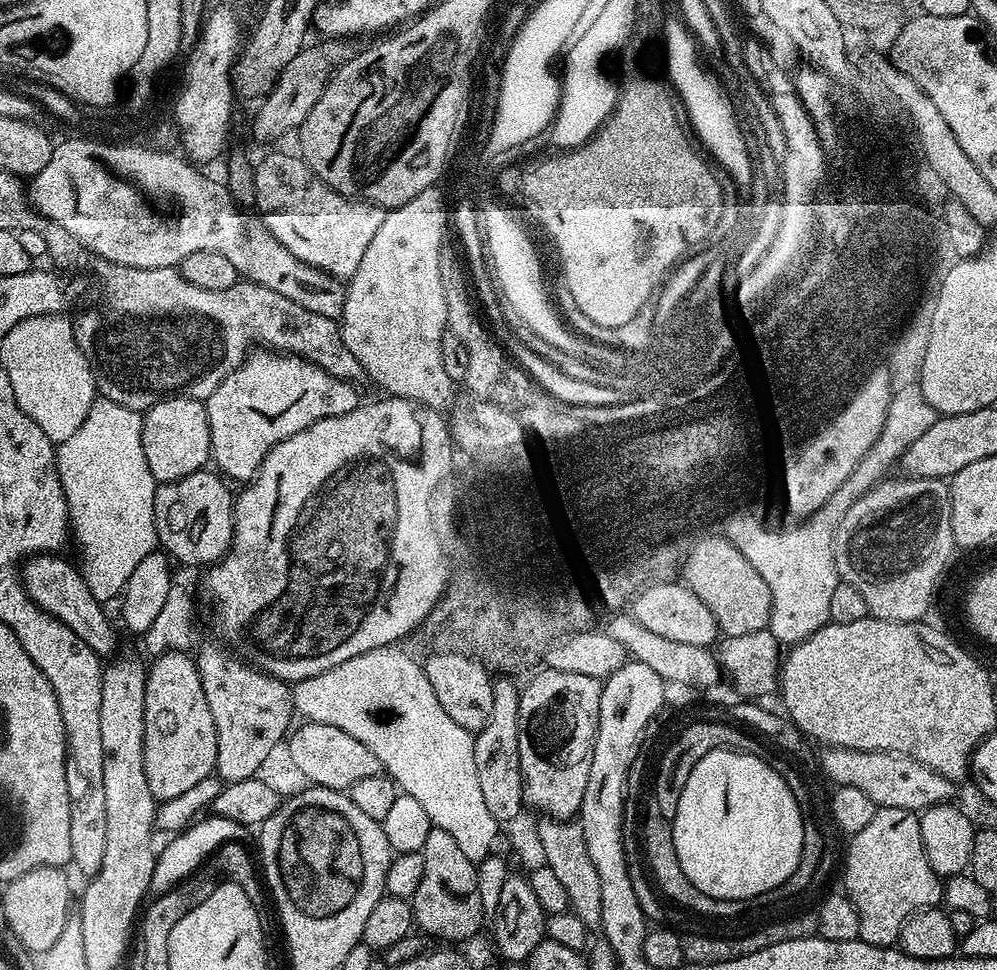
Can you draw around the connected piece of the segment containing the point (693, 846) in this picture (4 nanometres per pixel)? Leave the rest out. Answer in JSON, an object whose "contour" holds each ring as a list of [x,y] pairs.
{"contour":[[[719,748],[690,770],[690,778],[682,786],[682,798],[678,798],[678,810],[672,820],[674,850],[678,850],[678,862],[682,862],[690,882],[712,898],[753,899],[774,890],[790,878],[802,856],[806,816],[800,813],[801,801],[794,798],[779,771],[760,758],[743,750]]]}

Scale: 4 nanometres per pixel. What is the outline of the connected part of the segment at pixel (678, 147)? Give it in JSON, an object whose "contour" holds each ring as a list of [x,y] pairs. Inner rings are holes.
{"contour":[[[632,72],[624,81],[620,80],[616,105],[599,131],[587,143],[571,150],[561,151],[553,160],[542,161],[533,172],[528,172],[524,176],[524,192],[536,203],[536,208],[544,219],[544,228],[552,235],[552,240],[556,243],[556,252],[560,255],[561,266],[564,267],[563,283],[567,285],[570,294],[574,294],[574,302],[578,302],[578,310],[582,310],[582,314],[589,316],[592,321],[598,322],[598,326],[627,328],[630,318],[638,314],[643,303],[653,299],[654,293],[664,283],[669,273],[689,255],[688,247],[691,244],[700,244],[704,239],[705,243],[713,235],[715,227],[718,226],[718,220],[724,213],[724,192],[716,180],[716,172],[708,169],[709,161],[707,159],[704,161],[692,149],[693,141],[682,123],[677,101],[669,85],[663,79],[660,80],[655,80],[648,72]],[[576,276],[580,279],[580,284],[574,283]]]}

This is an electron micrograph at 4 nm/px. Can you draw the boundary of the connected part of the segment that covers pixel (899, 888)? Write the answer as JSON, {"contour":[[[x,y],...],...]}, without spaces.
{"contour":[[[877,807],[870,823],[857,832],[851,833],[848,853],[844,856],[843,891],[850,898],[854,910],[858,910],[858,934],[860,940],[879,948],[893,947],[900,939],[902,926],[908,917],[923,908],[937,907],[944,898],[941,877],[930,866],[926,850],[922,846],[922,830],[919,815],[910,810],[894,810]]]}

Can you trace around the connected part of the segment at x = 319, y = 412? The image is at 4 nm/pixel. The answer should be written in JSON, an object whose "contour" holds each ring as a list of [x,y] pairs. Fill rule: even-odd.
{"contour":[[[253,350],[206,401],[211,459],[229,481],[247,482],[278,442],[306,430],[322,418],[350,414],[362,402],[357,385],[334,378],[301,356],[275,350]],[[228,476],[229,477],[228,477]],[[232,479],[232,480],[231,480]]]}

